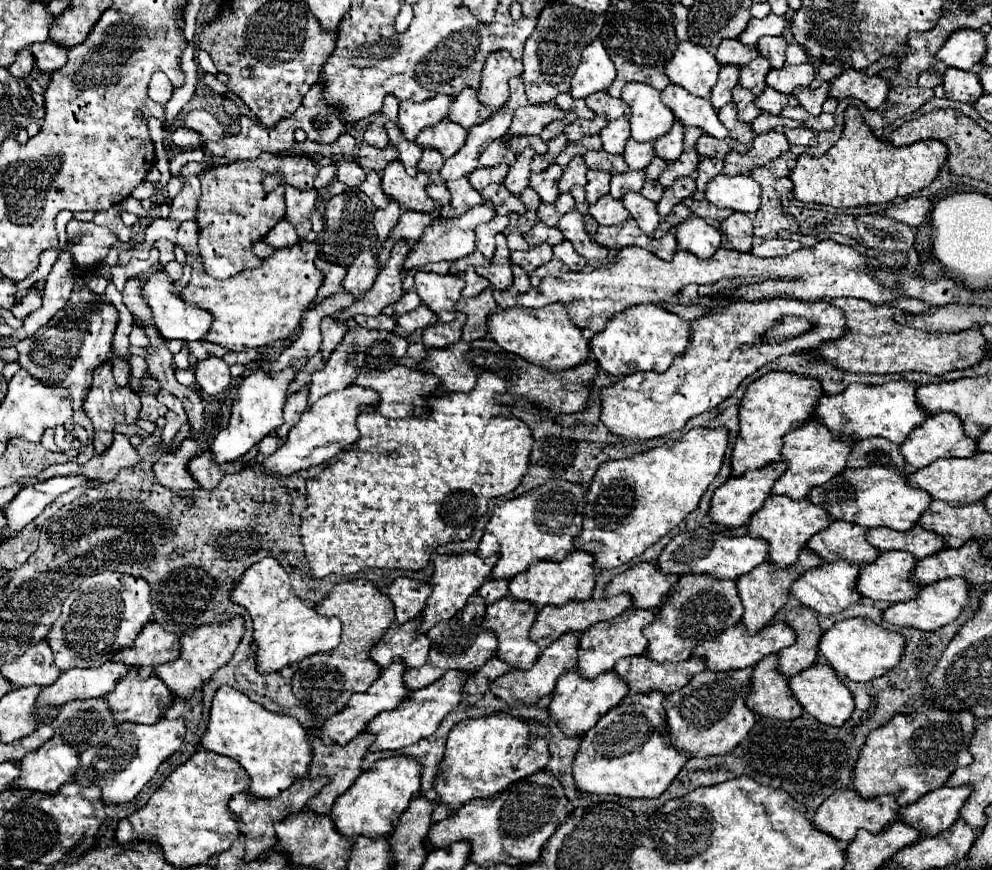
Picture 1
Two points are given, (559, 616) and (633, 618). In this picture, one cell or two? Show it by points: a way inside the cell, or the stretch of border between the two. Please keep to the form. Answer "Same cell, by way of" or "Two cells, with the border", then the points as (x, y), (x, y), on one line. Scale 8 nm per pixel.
Two cells, with the border (579, 634), (587, 631), (592, 625), (600, 621), (611, 622), (611, 620), (624, 613), (624, 611), (632, 608)

